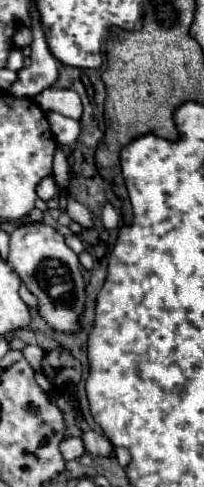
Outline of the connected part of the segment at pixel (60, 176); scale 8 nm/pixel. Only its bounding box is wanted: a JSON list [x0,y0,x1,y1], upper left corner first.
[54,149,70,187]

